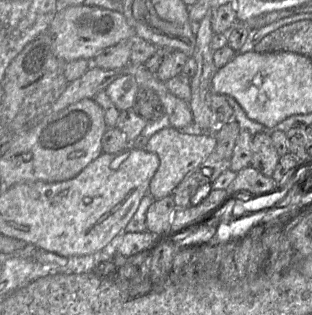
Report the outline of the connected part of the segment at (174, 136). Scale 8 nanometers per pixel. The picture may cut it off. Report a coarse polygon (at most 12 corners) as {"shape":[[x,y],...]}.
{"shape":[[150,129],[145,149],[159,157],[153,199],[172,195],[210,155],[213,132]]}

